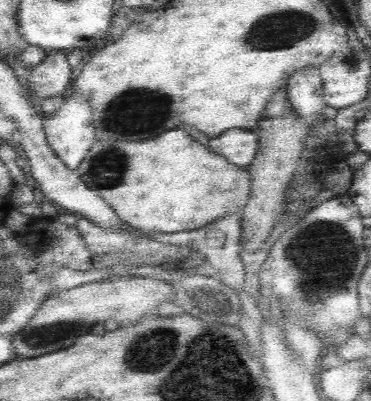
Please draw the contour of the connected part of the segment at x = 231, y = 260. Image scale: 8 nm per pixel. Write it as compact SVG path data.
M242 210L233 212L214 220L212 224L208 224L206 228L198 228L198 230L181 230L174 234L160 234L160 232L146 232L144 236L150 240L158 240L164 244L172 244L173 246L188 246L193 251L201 252L204 258L217 270L219 279L235 291L245 282L245 266L240 256L241 247L241 220Z

